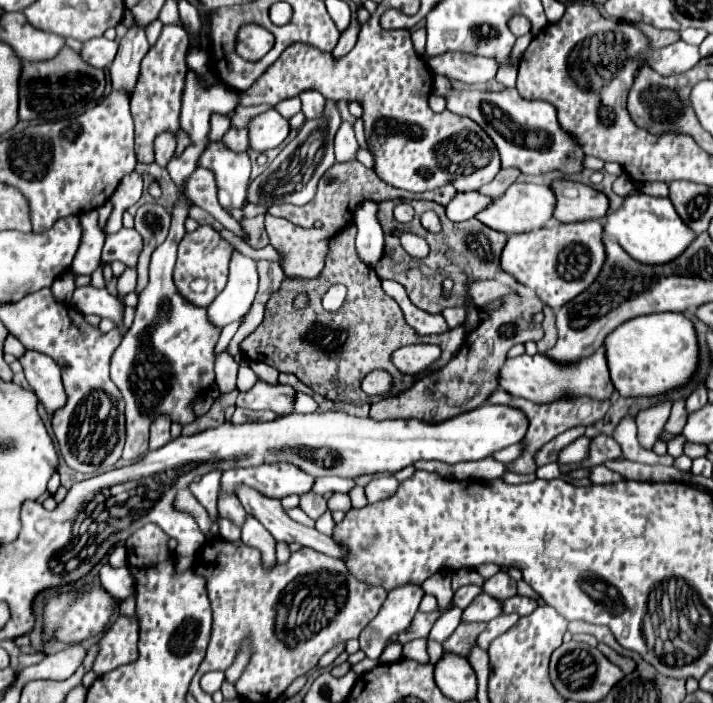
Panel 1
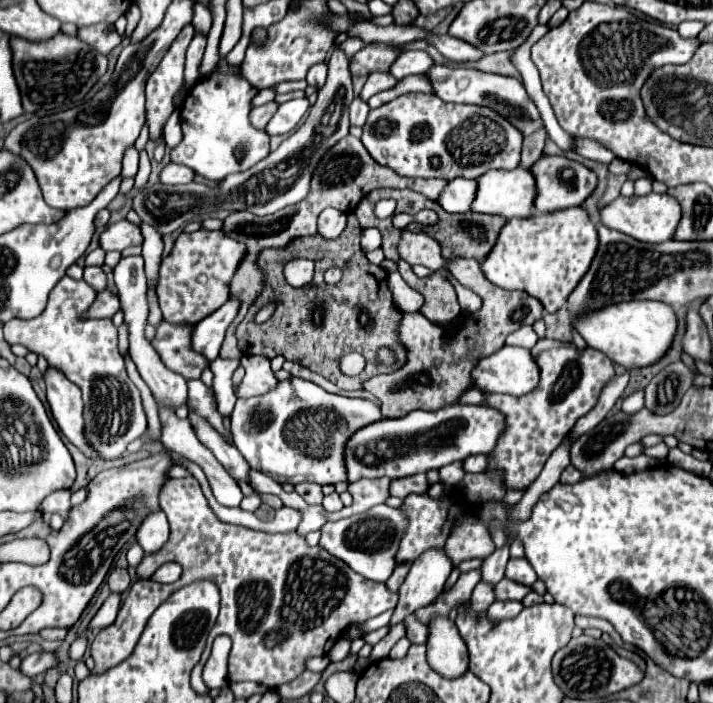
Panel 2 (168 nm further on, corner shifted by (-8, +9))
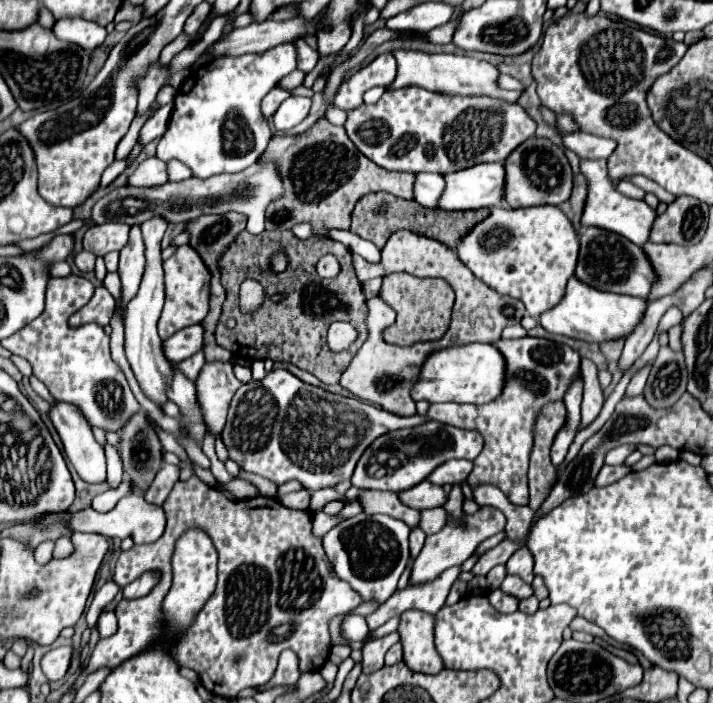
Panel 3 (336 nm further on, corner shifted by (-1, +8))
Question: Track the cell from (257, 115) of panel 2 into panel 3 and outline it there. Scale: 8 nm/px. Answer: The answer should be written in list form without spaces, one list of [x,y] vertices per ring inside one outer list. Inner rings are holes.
[[[272,88],[272,92],[268,92],[260,104],[262,108],[262,116],[268,120],[270,116],[274,116],[274,112],[278,110],[278,106],[290,96],[290,92],[282,90],[282,88]]]

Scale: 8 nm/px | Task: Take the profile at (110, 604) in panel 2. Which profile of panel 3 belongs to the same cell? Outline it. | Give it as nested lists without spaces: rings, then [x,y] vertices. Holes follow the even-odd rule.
[[[102,612],[100,618],[98,618],[96,628],[98,628],[98,632],[100,632],[102,638],[112,636],[112,632],[116,632],[116,628],[118,628],[118,626],[116,626],[116,616],[114,616],[114,612]]]

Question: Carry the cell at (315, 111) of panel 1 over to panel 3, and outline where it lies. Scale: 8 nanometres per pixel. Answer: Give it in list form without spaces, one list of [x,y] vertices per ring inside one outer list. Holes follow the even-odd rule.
[[[296,40],[296,42],[294,42],[294,46],[298,48],[298,70],[302,70],[304,74],[312,72],[312,70],[316,68],[318,60],[320,60],[318,52],[316,52],[316,50],[312,50],[304,40]]]

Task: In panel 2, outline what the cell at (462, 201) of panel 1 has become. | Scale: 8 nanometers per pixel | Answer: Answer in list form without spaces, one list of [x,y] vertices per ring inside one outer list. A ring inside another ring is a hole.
[[[451,179],[437,203],[447,213],[465,213],[471,207],[471,199],[475,199],[475,179]]]

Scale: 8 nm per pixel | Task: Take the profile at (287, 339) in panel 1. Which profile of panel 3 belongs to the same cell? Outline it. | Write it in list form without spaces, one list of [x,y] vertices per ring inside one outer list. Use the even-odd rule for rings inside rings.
[[[242,232],[238,240],[228,248],[228,252],[220,260],[222,268],[222,284],[228,292],[228,298],[224,302],[224,312],[216,328],[216,342],[224,348],[228,348],[236,358],[242,360],[264,360],[270,358],[274,362],[290,362],[302,370],[308,370],[316,378],[320,378],[324,384],[338,384],[344,368],[350,364],[352,356],[360,350],[360,342],[368,338],[366,318],[368,318],[368,306],[362,292],[362,286],[358,282],[356,270],[352,266],[352,252],[338,240],[332,238],[310,238],[300,240],[292,232],[262,232],[262,234],[250,234]],[[284,252],[288,256],[288,268],[280,274],[270,268],[270,260],[274,254]],[[334,254],[342,266],[342,272],[332,280],[322,280],[316,274],[316,262],[326,256]],[[256,278],[268,296],[282,294],[282,302],[272,302],[270,298],[264,302],[264,306],[248,316],[242,316],[238,312],[238,290],[242,280]],[[236,318],[234,328],[226,328],[226,320]],[[332,322],[350,322],[358,328],[360,336],[358,342],[354,342],[346,352],[332,352],[326,346],[326,330]]]

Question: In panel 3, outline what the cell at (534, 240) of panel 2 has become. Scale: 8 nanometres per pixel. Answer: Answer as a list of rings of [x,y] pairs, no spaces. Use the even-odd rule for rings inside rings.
[[[496,206],[490,210],[490,216],[476,224],[458,244],[460,260],[476,278],[500,294],[522,300],[536,320],[540,312],[554,308],[564,296],[566,282],[574,276],[578,252],[578,234],[560,206],[530,206],[516,210]]]

